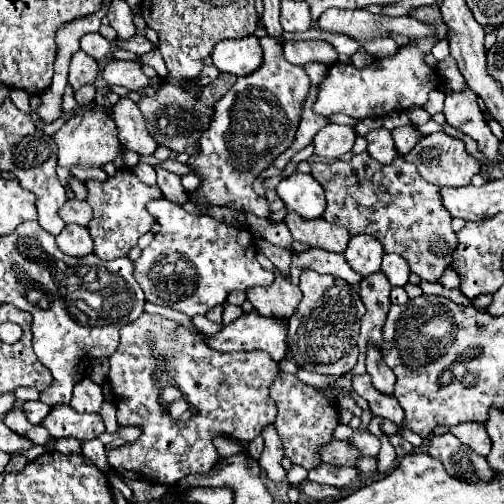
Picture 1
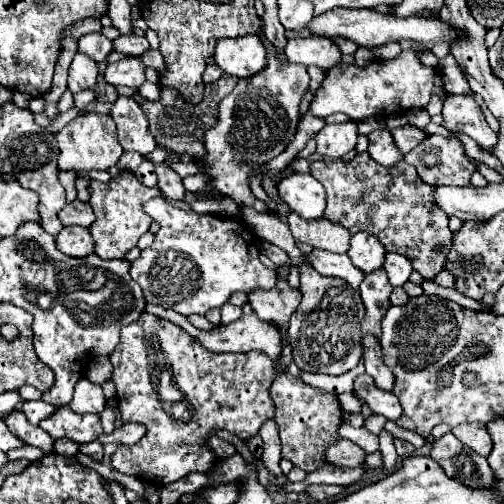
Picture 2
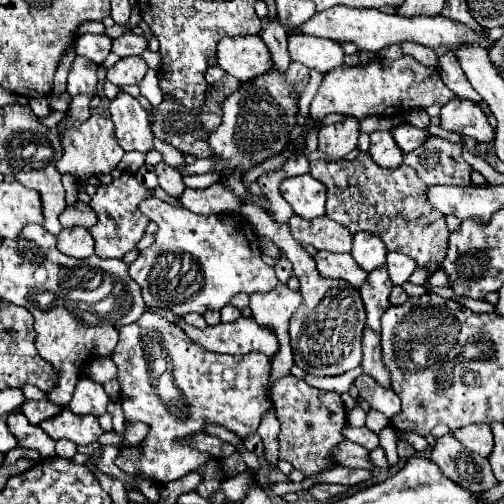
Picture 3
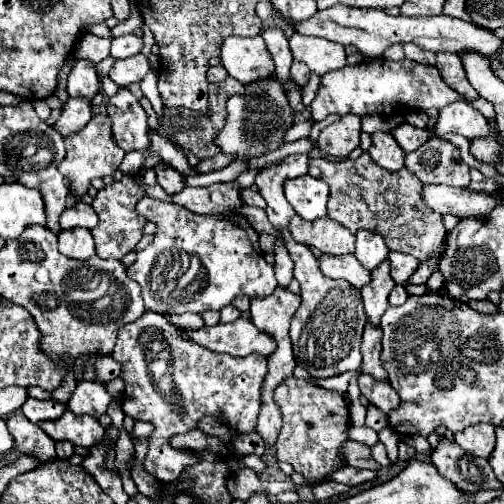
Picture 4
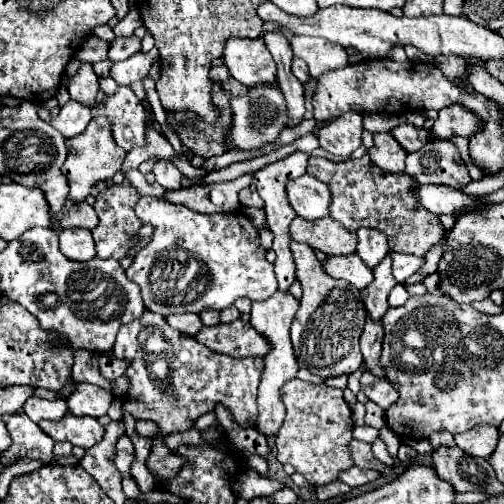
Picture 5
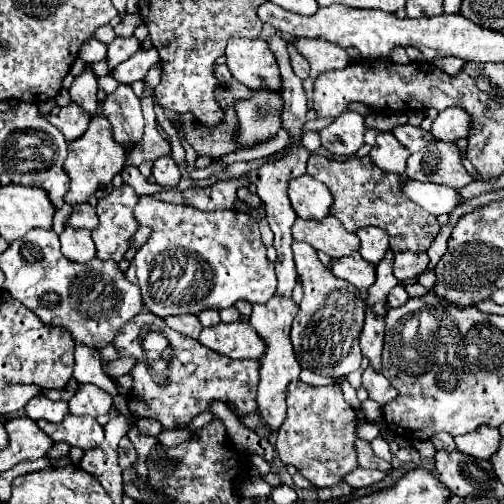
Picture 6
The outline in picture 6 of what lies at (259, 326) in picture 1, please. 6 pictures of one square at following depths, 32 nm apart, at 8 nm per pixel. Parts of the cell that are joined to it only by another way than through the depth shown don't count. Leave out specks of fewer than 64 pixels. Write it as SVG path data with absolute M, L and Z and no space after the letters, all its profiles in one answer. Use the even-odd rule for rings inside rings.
M242 320L204 328L198 342L228 358L260 358L266 350L260 336Z

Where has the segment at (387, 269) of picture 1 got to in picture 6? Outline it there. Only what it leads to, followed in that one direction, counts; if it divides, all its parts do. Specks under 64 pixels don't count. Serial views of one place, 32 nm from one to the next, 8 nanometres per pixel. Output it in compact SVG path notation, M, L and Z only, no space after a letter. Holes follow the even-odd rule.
M396 252L394 254L394 276L398 280L416 278L426 272L430 258L426 252Z

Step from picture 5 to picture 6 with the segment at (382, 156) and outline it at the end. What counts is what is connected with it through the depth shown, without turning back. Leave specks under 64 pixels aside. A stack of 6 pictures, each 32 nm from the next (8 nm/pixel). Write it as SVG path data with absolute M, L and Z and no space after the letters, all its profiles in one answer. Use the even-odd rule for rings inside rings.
M390 132L380 134L376 146L370 150L370 158L384 172L406 172L408 156L410 152Z

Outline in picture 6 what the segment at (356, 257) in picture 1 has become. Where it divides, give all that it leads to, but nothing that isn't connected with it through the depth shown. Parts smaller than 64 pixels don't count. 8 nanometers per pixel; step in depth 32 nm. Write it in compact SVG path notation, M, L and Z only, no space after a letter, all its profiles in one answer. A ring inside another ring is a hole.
M368 226L368 228L360 228L356 232L356 236L362 242L360 254L364 256L364 260L368 260L372 264L378 264L388 250L388 234L384 234L382 228Z

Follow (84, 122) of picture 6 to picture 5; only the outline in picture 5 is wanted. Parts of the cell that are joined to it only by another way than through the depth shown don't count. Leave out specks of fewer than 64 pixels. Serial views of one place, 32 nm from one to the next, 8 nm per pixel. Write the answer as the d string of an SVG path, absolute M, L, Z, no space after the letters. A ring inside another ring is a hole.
M70 100L66 106L60 108L60 114L56 118L51 118L50 111L46 109L43 103L37 104L37 112L42 120L49 122L64 134L64 138L74 138L80 136L84 132L84 128L88 126L88 122L92 120L92 112L82 106L80 102Z

